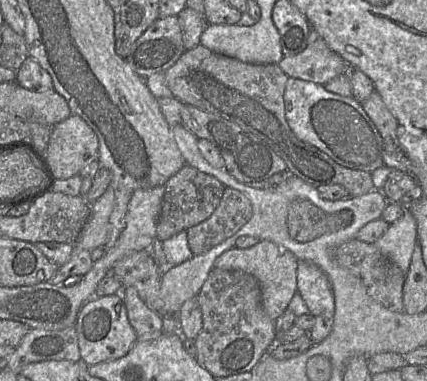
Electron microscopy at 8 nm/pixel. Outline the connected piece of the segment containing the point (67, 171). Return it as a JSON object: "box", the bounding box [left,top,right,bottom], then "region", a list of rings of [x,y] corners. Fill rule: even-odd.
{"box":[45,114,98,179],"region":[[[71,114],[51,127],[45,155],[55,178],[67,179],[98,159],[98,149],[92,128],[80,116]]]}

